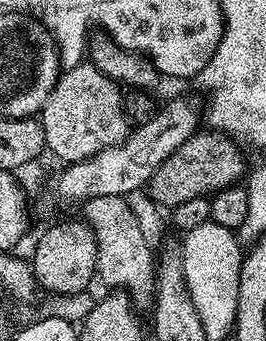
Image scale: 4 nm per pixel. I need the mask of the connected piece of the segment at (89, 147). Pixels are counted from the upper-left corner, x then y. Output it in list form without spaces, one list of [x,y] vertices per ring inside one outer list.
[[[80,64],[71,70],[63,70],[59,83],[53,88],[53,92],[49,92],[41,111],[46,149],[52,150],[63,164],[70,164],[92,158],[97,152],[125,141],[129,133],[129,115],[122,92],[124,93],[117,82],[103,75],[92,64]]]

